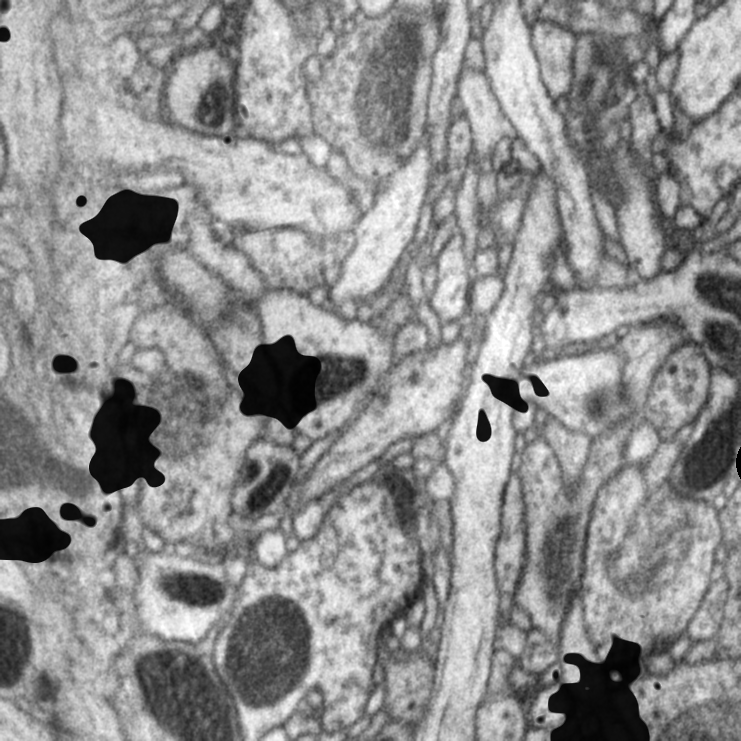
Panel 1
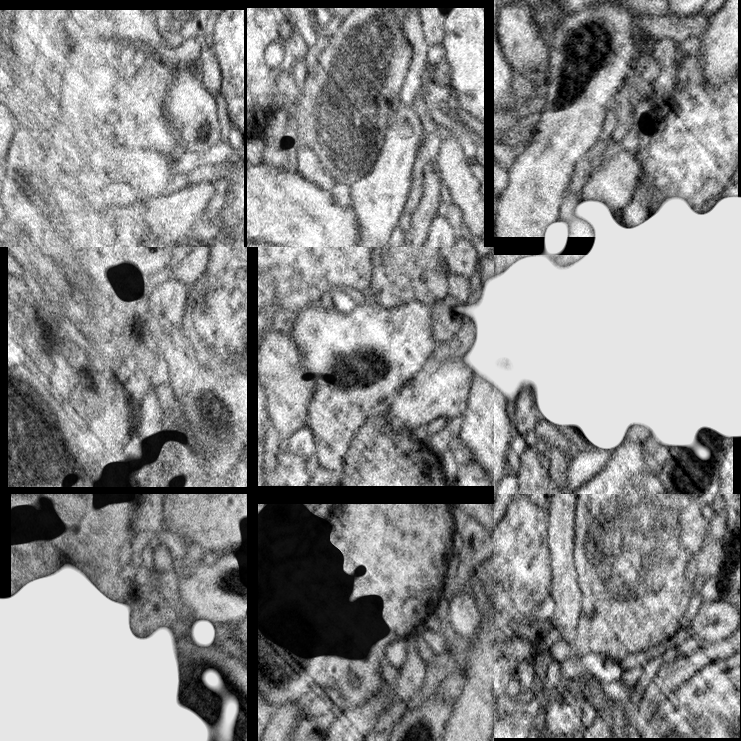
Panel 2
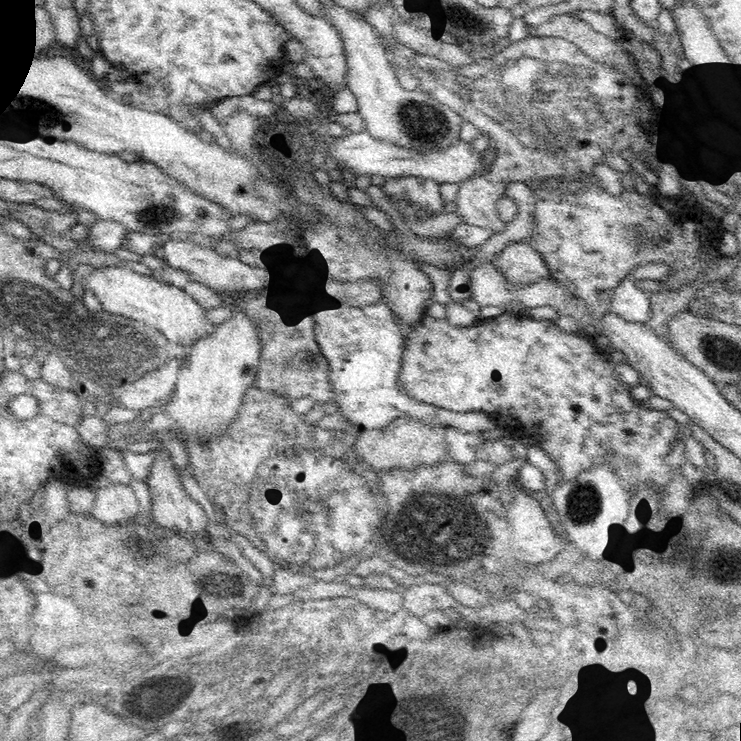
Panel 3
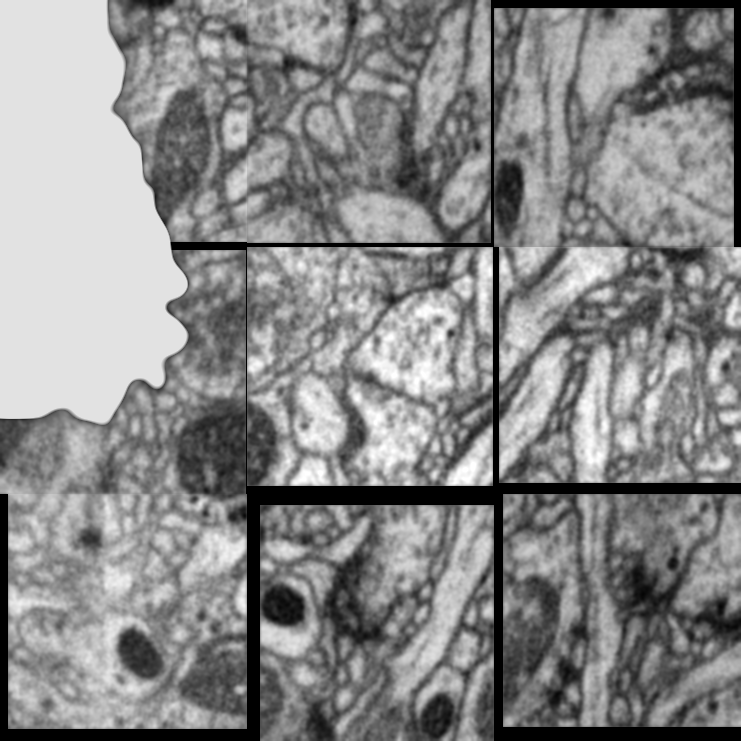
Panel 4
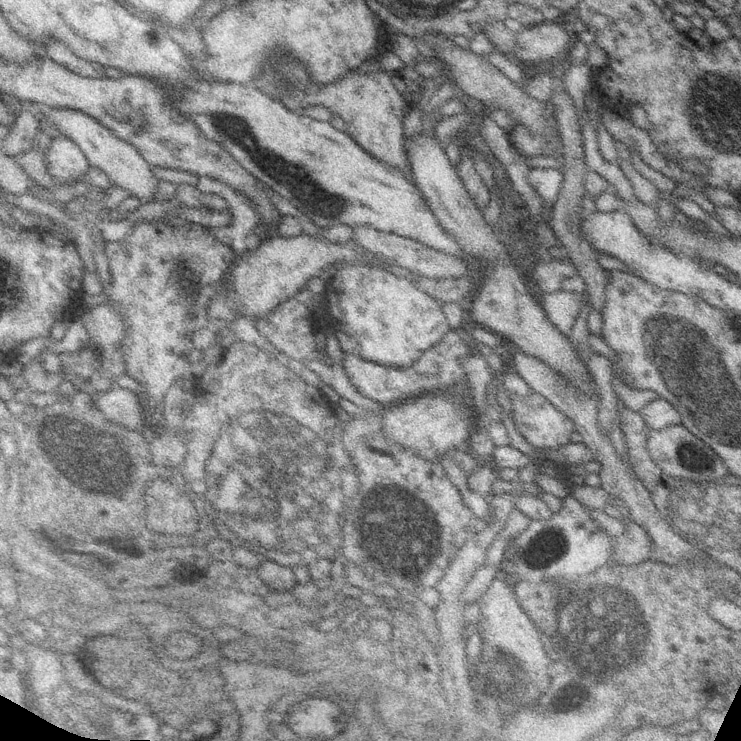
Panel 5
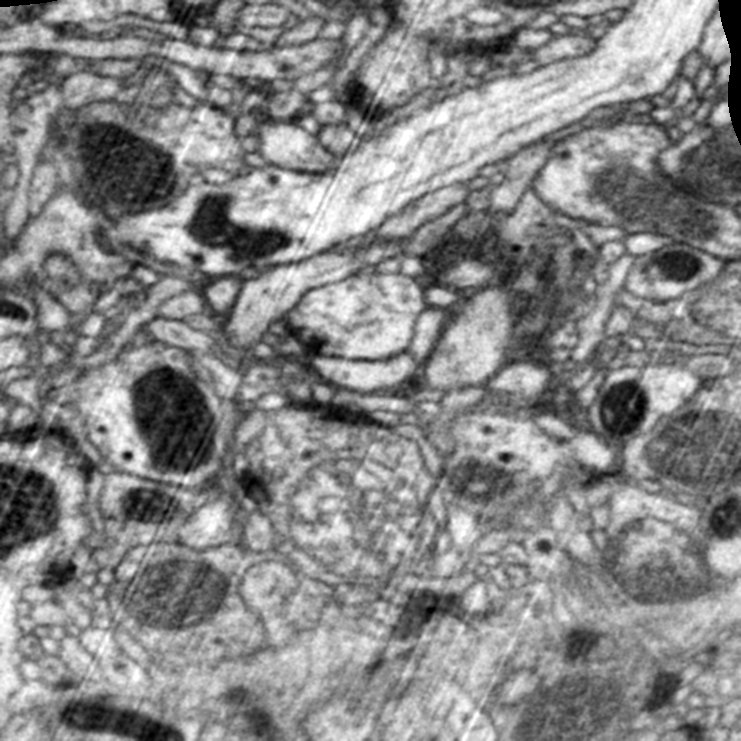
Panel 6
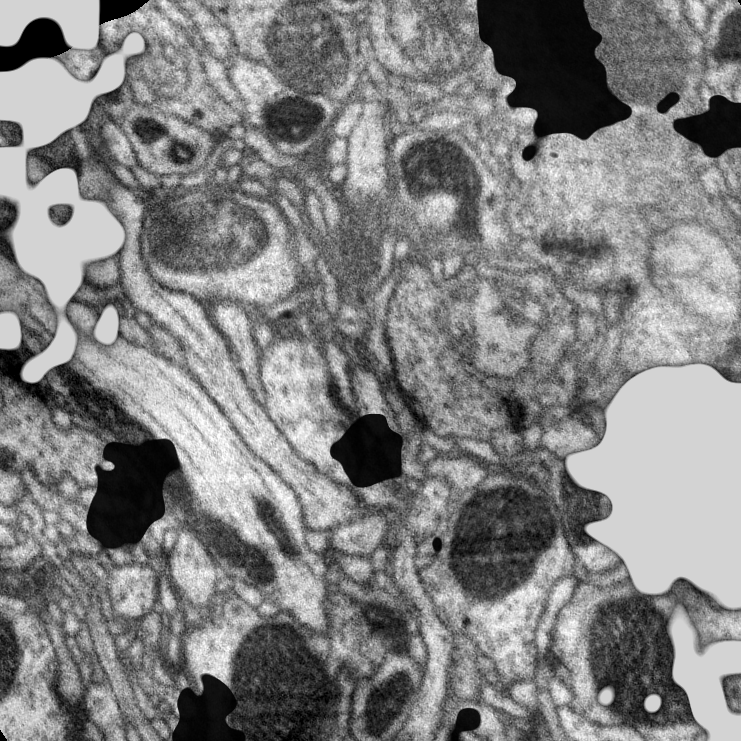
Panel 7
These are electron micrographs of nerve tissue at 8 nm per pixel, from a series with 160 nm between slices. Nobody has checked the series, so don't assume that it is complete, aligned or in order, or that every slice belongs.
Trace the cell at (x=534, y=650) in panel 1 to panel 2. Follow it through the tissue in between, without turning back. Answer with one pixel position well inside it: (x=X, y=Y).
(x=601, y=667)

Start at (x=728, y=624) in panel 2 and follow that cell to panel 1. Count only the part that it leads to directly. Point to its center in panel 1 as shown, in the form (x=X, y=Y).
(x=707, y=622)

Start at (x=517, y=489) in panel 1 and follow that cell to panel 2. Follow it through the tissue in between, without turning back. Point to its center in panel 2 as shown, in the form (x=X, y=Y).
(x=517, y=566)

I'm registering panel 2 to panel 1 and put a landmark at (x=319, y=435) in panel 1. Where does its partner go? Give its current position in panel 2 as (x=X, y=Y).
(x=329, y=430)

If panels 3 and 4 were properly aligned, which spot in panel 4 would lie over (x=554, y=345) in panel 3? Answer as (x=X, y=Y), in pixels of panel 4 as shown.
(x=421, y=563)

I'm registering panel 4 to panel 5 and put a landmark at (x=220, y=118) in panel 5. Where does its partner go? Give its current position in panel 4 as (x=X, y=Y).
(x=527, y=135)

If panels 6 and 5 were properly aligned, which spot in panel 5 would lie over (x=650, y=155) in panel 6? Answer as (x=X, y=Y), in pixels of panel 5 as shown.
(x=723, y=343)

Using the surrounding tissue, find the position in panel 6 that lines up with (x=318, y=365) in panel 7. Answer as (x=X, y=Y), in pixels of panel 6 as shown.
(x=385, y=339)

